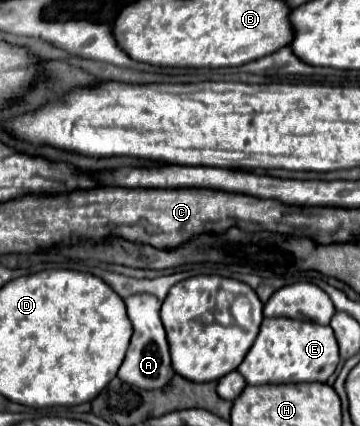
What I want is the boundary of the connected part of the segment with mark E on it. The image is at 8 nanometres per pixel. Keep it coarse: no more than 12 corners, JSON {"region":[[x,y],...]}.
{"region":[[264,319],[238,371],[248,385],[328,381],[330,325]]}

